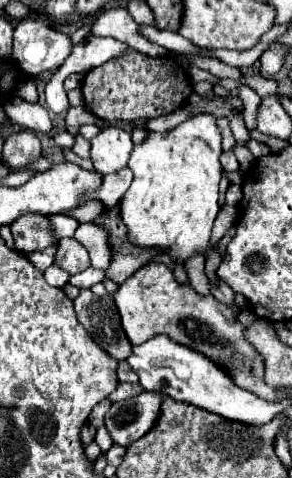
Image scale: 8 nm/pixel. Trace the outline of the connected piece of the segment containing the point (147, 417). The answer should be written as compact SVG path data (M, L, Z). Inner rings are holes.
M143 391L131 399L113 403L105 417L105 427L109 429L113 441L127 447L153 429L157 415L161 415L161 399L161 393Z

